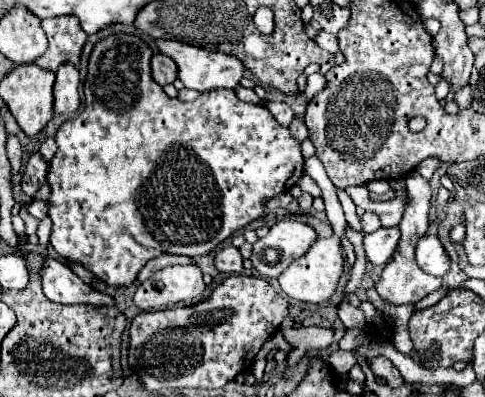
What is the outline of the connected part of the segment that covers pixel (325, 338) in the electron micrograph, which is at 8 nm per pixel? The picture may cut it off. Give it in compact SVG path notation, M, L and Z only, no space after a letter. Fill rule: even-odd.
M299 327L299 329L283 329L287 343L293 351L287 355L287 365L293 367L297 361L311 349L325 349L333 341L331 329L315 329L315 327Z

